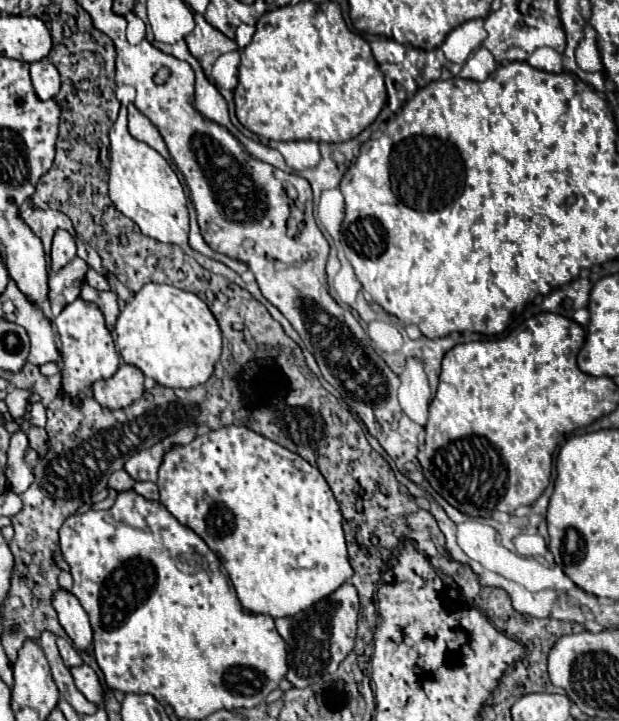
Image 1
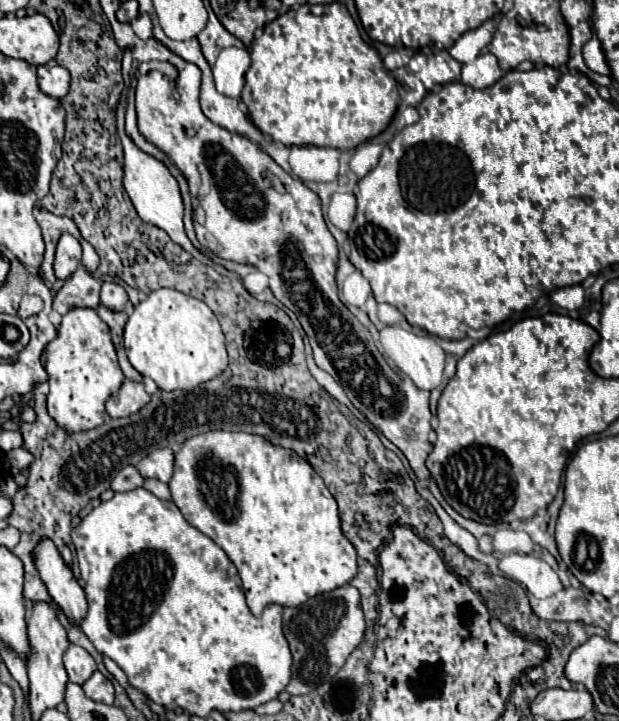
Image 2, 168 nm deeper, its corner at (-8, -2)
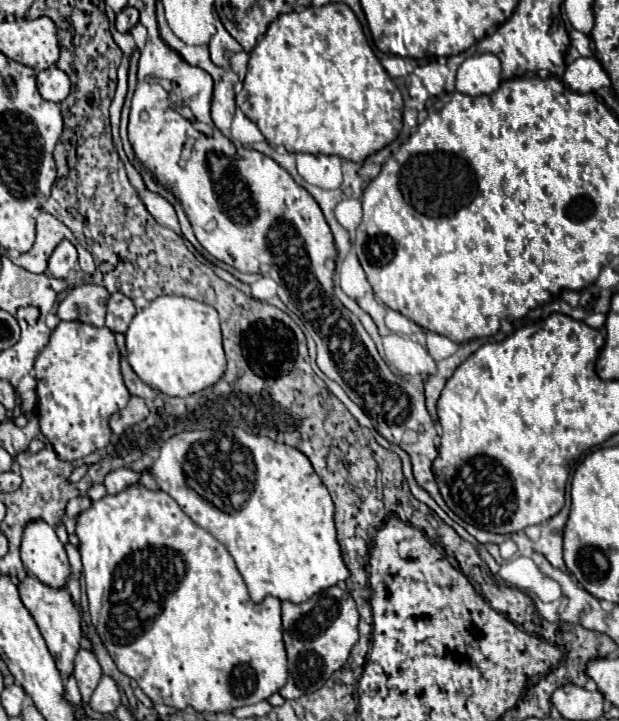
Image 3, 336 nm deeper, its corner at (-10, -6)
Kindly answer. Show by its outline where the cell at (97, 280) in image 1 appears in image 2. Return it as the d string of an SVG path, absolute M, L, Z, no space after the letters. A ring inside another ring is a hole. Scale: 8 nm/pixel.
M104 281L104 283L102 283L100 297L102 297L104 307L108 307L108 309L114 309L114 311L126 309L128 295L126 295L124 287L118 285L118 283L114 283L114 281Z

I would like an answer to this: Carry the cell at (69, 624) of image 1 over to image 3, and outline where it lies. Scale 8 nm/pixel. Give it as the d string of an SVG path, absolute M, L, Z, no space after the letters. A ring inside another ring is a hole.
M44 519L26 523L22 533L20 557L24 567L40 581L52 587L64 587L70 575L70 563L56 529Z

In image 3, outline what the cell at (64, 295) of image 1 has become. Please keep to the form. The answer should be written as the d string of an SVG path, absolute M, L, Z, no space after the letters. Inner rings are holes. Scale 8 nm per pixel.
M94 283L76 285L58 305L58 317L62 321L80 321L94 327L102 327L108 297L110 293L100 285Z

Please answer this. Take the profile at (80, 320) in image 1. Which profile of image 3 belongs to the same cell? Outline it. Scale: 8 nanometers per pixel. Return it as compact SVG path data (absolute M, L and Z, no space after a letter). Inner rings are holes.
M60 321L36 363L36 393L40 431L62 461L82 459L110 443L108 421L126 407L130 393L120 373L120 351L108 327Z

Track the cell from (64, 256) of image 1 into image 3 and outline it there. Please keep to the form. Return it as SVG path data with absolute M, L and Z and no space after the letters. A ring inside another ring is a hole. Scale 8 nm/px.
M62 241L50 255L46 273L52 277L58 277L58 279L66 279L70 275L70 271L76 267L76 263L78 263L76 247L70 241Z

